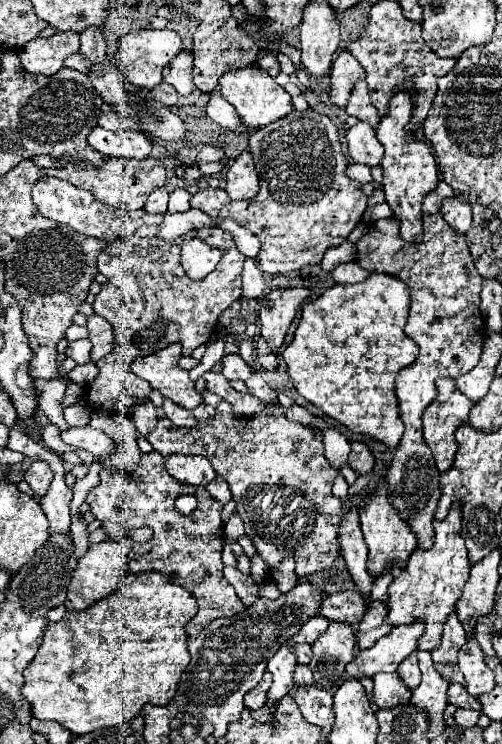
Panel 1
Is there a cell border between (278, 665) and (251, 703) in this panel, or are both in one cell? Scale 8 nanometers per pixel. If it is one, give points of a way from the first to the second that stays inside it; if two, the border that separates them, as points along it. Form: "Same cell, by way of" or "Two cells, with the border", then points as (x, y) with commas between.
Two cells, with the border (265, 708), (266, 693), (268, 693), (268, 689), (270, 688), (271, 682), (273, 681), (271, 673), (267, 670)

